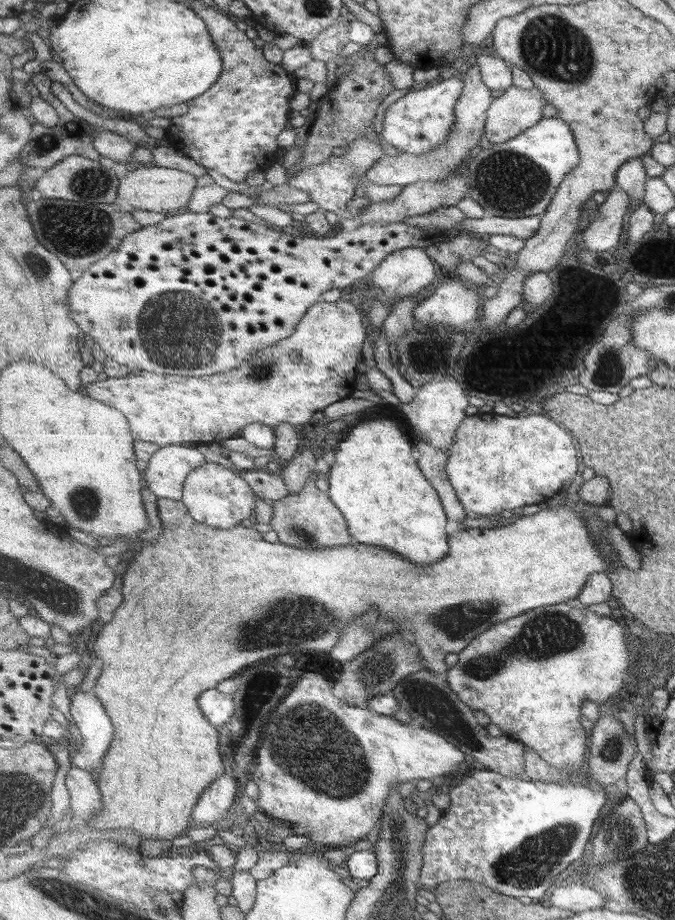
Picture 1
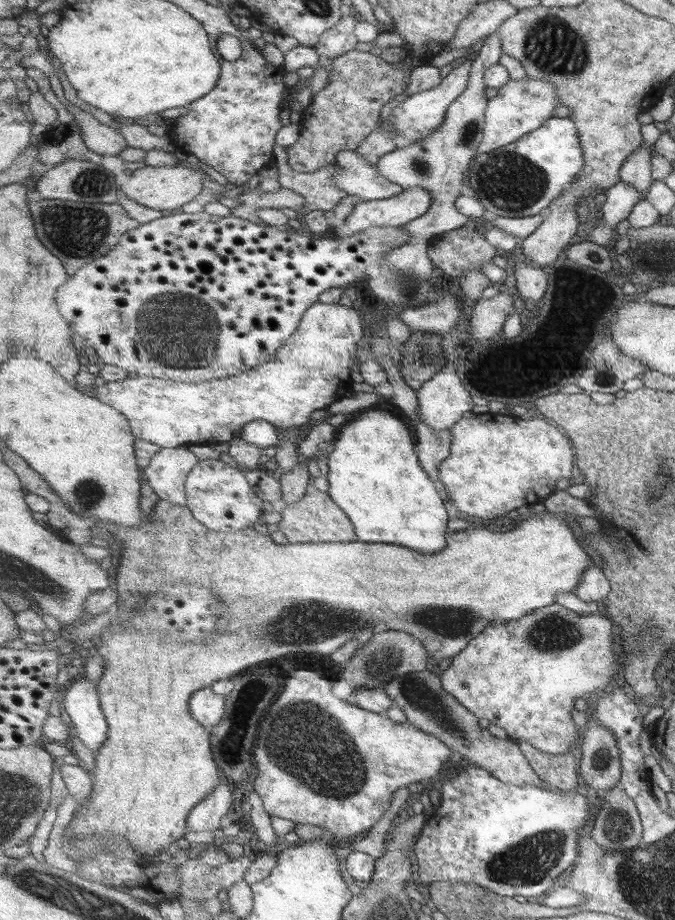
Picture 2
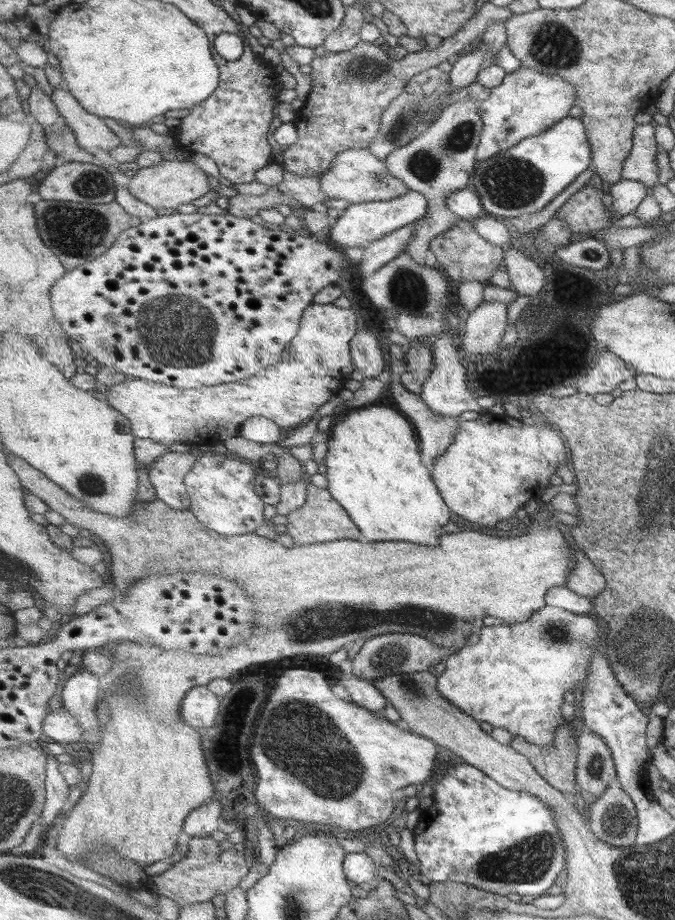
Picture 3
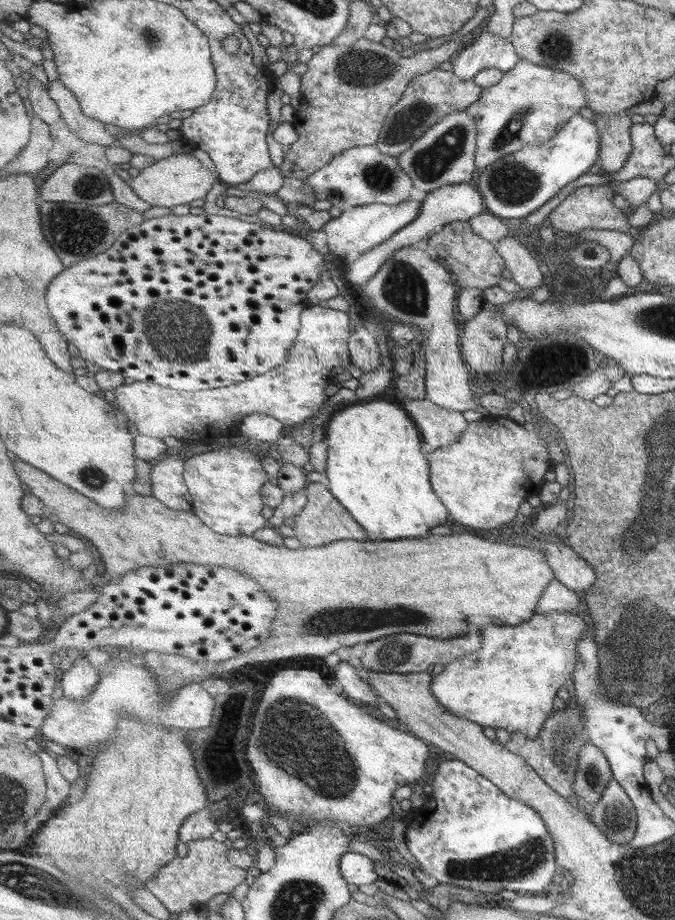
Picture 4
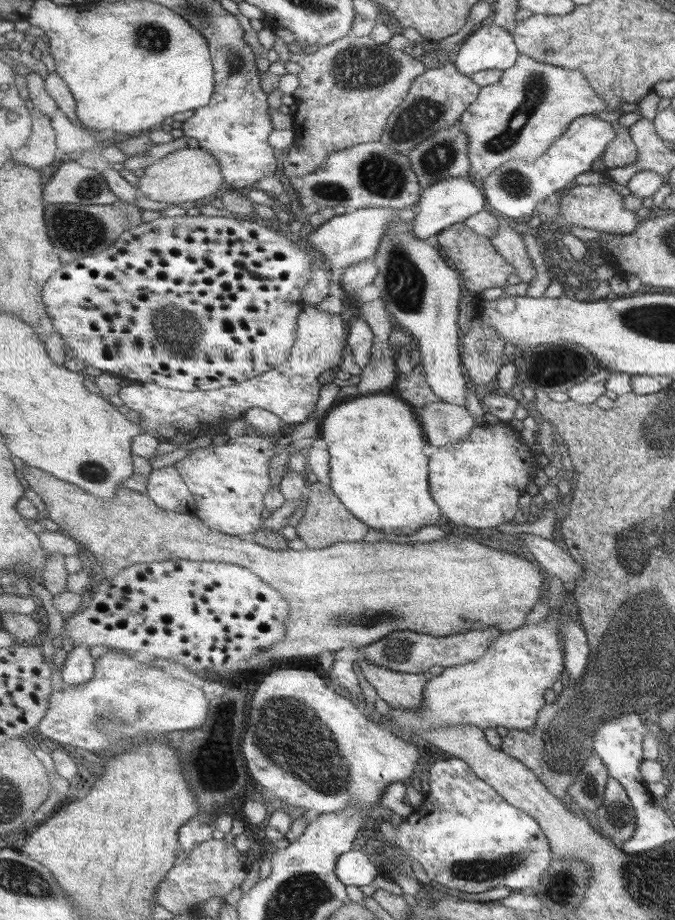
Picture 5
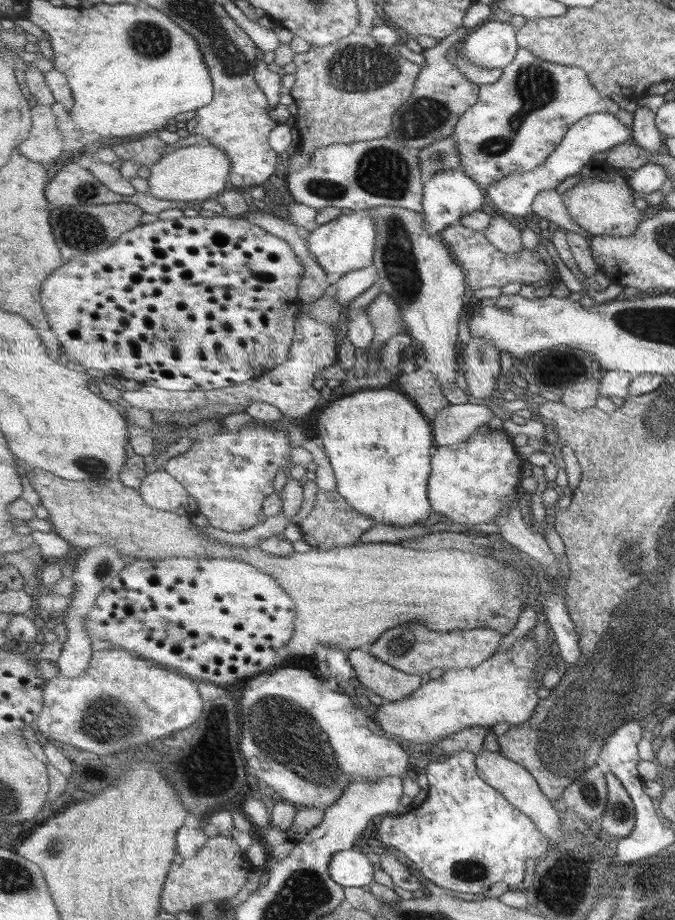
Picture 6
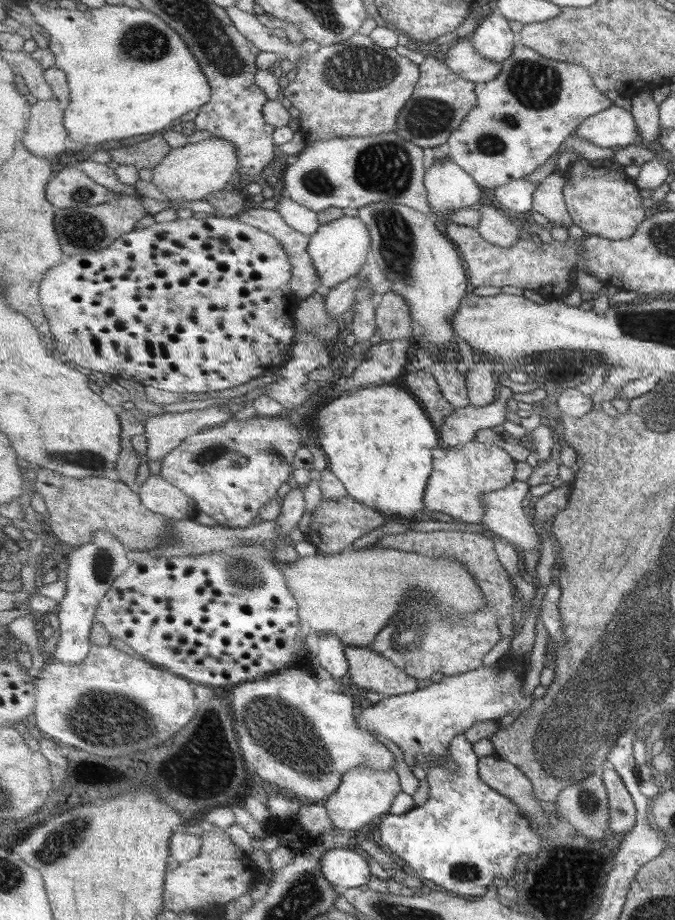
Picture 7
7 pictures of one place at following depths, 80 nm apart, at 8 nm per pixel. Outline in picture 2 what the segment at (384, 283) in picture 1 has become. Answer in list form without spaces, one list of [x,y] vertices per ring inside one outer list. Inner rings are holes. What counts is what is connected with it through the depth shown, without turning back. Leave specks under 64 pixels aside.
[[[499,31],[487,35],[478,46],[474,56],[473,68],[470,74],[469,88],[447,109],[446,119],[437,131],[433,131],[425,140],[406,145],[385,154],[378,162],[378,171],[392,183],[400,184],[404,189],[419,186],[426,188],[432,196],[430,211],[407,224],[405,229],[411,234],[411,240],[395,250],[386,258],[383,264],[391,265],[397,276],[405,278],[421,278],[429,282],[433,276],[434,262],[428,251],[436,237],[444,233],[472,225],[471,218],[459,213],[456,200],[461,196],[463,188],[468,184],[467,175],[472,167],[478,148],[484,141],[486,114],[489,100],[485,96],[485,73],[488,68],[500,62],[504,55],[504,46]]]

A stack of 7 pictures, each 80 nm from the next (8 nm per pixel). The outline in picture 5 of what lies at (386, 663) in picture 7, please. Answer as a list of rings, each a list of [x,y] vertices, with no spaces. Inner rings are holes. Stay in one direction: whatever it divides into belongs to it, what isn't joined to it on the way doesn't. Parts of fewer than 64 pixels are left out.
[[[367,658],[355,660],[360,666],[366,680],[372,685],[378,697],[392,709],[421,711],[425,704],[423,690],[429,682],[421,674],[397,672],[375,664]]]

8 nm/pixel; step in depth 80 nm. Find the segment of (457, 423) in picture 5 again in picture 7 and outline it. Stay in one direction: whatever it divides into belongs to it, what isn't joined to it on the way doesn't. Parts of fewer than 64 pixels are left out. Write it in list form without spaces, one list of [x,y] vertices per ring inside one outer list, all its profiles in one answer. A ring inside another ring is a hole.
[[[505,392],[505,398],[499,398],[497,402],[492,402],[489,406],[479,407],[470,404],[467,408],[456,409],[456,413],[448,416],[446,418],[446,423],[439,428],[442,448],[449,449],[471,442],[475,438],[475,432],[505,424],[505,420],[507,420],[507,400],[509,400],[507,396],[512,396],[512,394],[507,394],[507,392]]]

